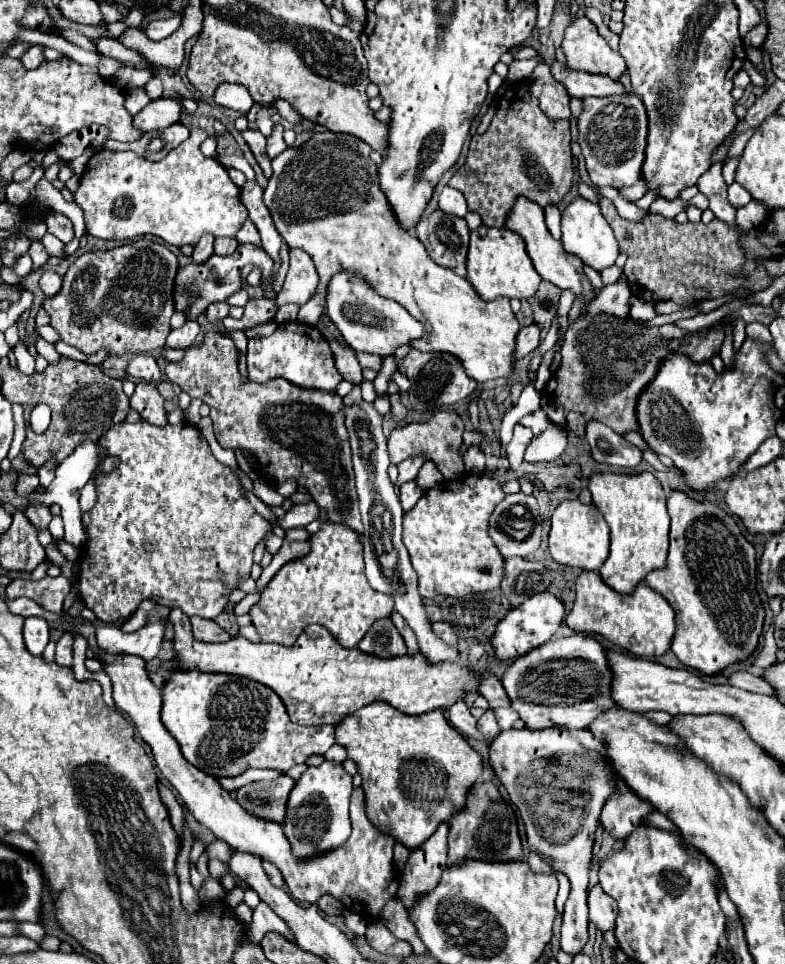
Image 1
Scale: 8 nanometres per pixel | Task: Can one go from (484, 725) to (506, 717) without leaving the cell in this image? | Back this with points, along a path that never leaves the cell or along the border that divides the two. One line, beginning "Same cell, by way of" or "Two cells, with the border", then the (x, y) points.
Two cells, with the border (493, 708), (501, 732)

